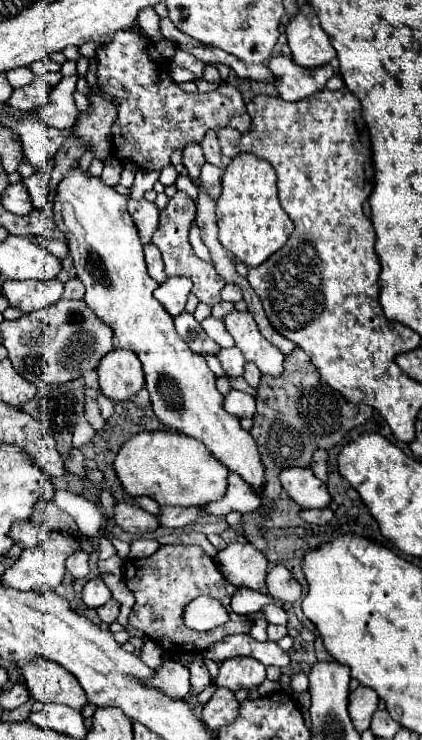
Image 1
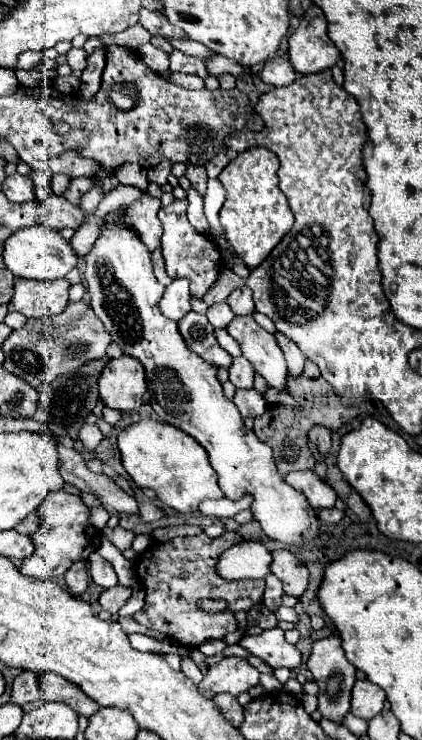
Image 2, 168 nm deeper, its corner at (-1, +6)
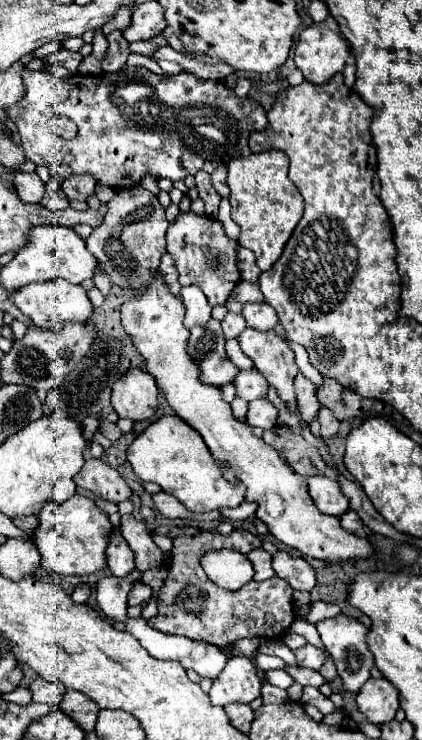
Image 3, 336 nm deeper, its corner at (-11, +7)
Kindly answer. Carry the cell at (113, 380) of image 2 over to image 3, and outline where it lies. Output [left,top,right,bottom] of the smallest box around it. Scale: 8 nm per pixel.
[111,368,159,422]

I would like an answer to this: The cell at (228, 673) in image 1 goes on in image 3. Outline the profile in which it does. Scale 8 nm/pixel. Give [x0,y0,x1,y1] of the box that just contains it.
[209,658,261,706]

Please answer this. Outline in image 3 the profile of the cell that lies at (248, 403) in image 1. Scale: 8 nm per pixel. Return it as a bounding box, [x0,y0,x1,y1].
[247,400,277,430]

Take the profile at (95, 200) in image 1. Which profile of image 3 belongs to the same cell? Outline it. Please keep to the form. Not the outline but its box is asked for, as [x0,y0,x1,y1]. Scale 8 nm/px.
[121,274,375,562]

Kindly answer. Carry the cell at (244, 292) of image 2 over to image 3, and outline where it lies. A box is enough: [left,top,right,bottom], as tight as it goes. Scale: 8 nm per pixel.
[243,302,279,332]

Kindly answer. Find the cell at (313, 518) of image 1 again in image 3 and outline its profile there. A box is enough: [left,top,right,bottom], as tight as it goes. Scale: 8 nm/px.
[341,510,363,532]

